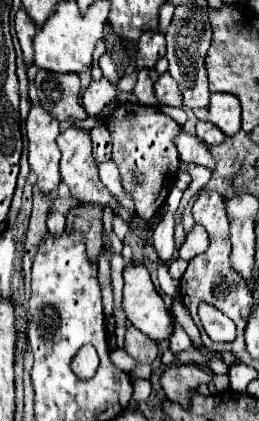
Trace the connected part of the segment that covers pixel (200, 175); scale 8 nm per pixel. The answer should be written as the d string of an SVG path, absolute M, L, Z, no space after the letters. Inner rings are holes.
M181 163L181 171L183 173L189 173L191 175L191 187L188 187L183 193L183 199L181 199L181 205L179 205L179 209L177 209L177 213L175 213L175 219L183 213L183 209L185 209L185 205L191 201L191 197L193 195L197 195L197 191L200 191L211 178L212 171L203 167L203 165L189 165L189 163Z

